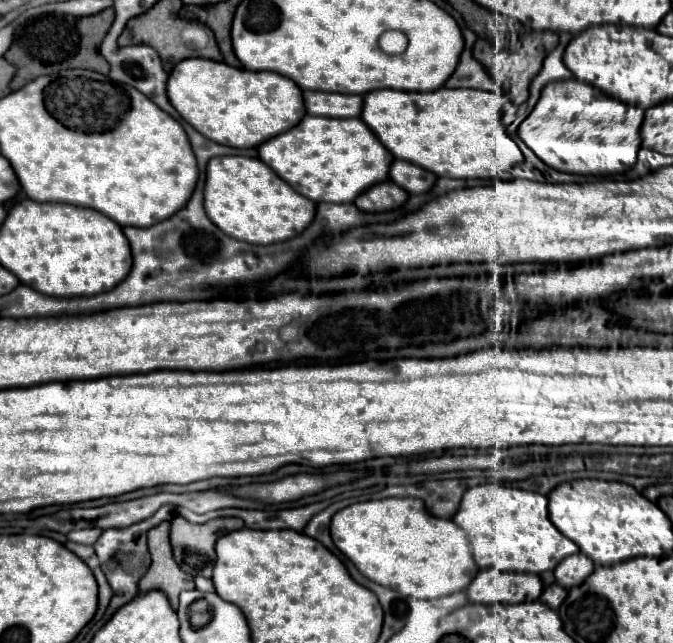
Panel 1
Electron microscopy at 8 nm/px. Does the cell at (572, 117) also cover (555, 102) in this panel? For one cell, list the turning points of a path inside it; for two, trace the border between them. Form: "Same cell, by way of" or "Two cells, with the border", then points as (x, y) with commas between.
Same cell, by way of (565, 108)

